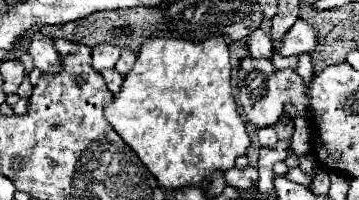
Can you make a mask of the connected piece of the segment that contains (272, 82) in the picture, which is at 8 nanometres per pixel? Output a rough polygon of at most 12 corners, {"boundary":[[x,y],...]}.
{"boundary":[[244,57],[242,109],[256,127],[276,125],[284,103],[312,109],[296,71]]}

